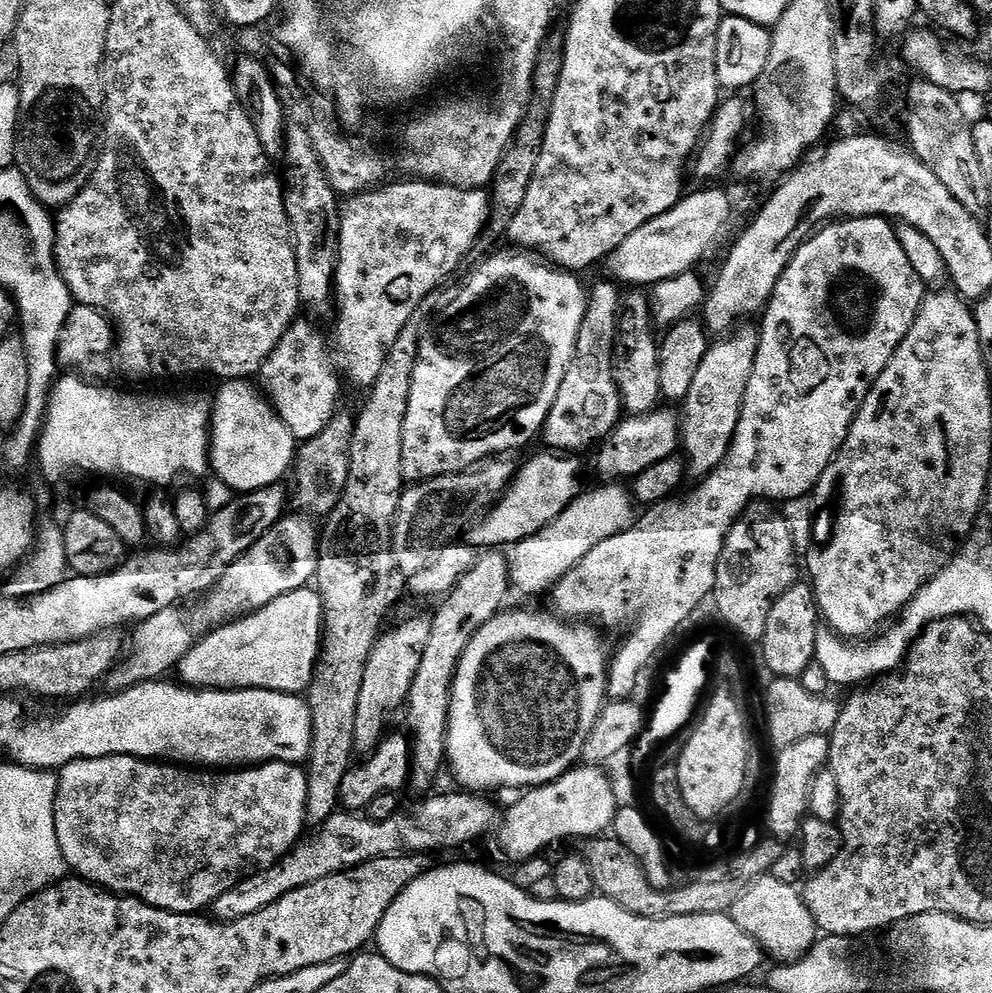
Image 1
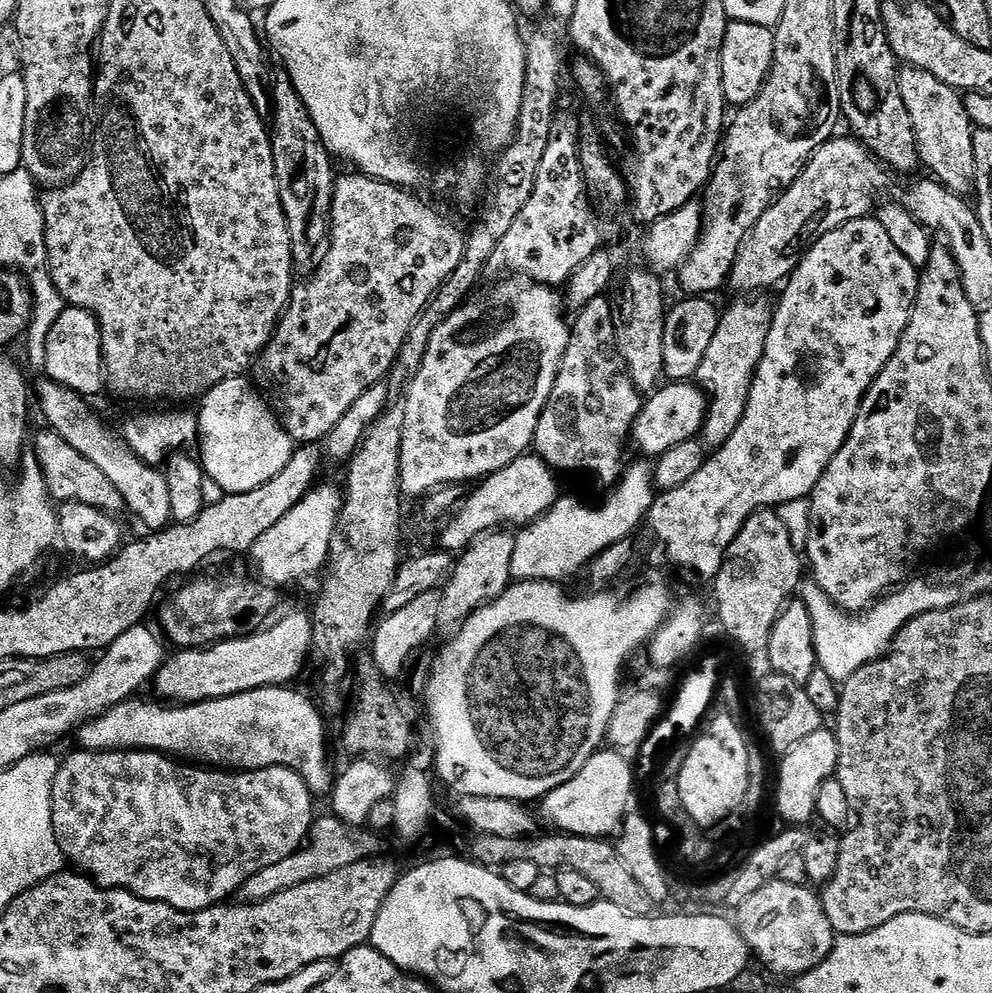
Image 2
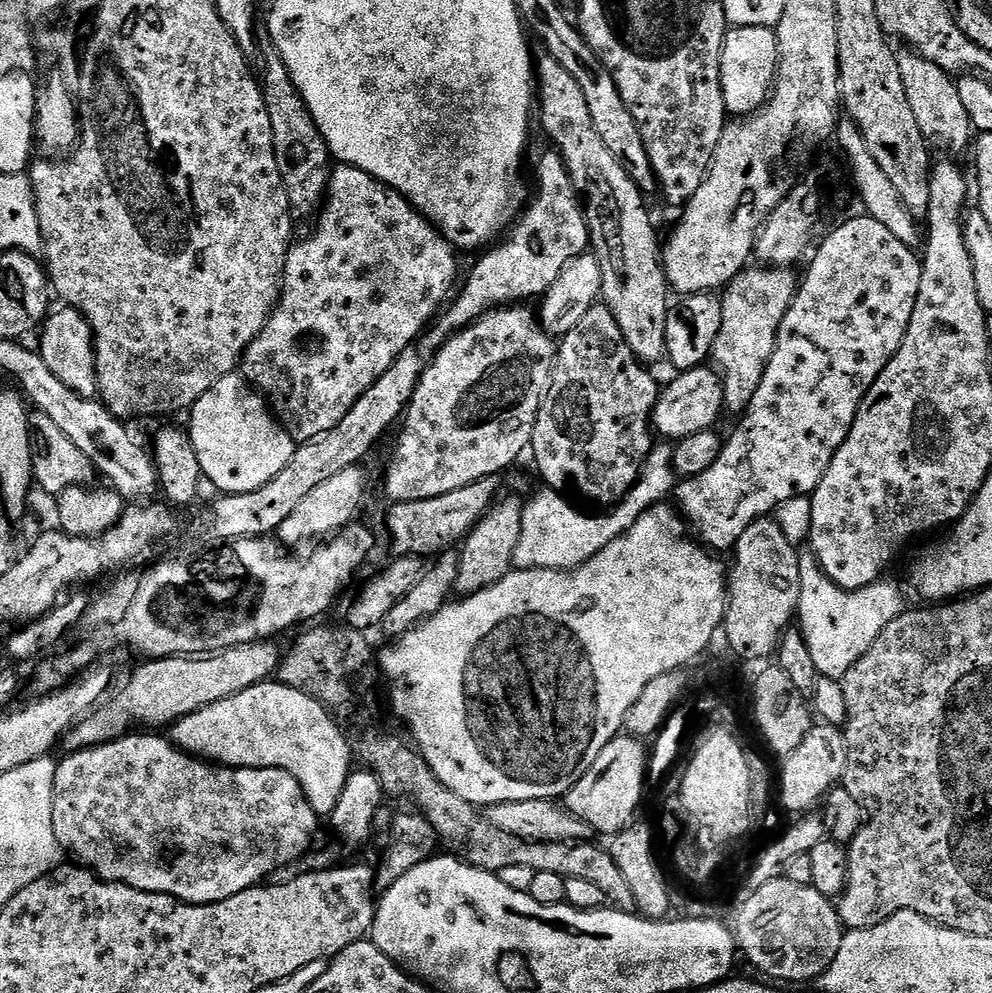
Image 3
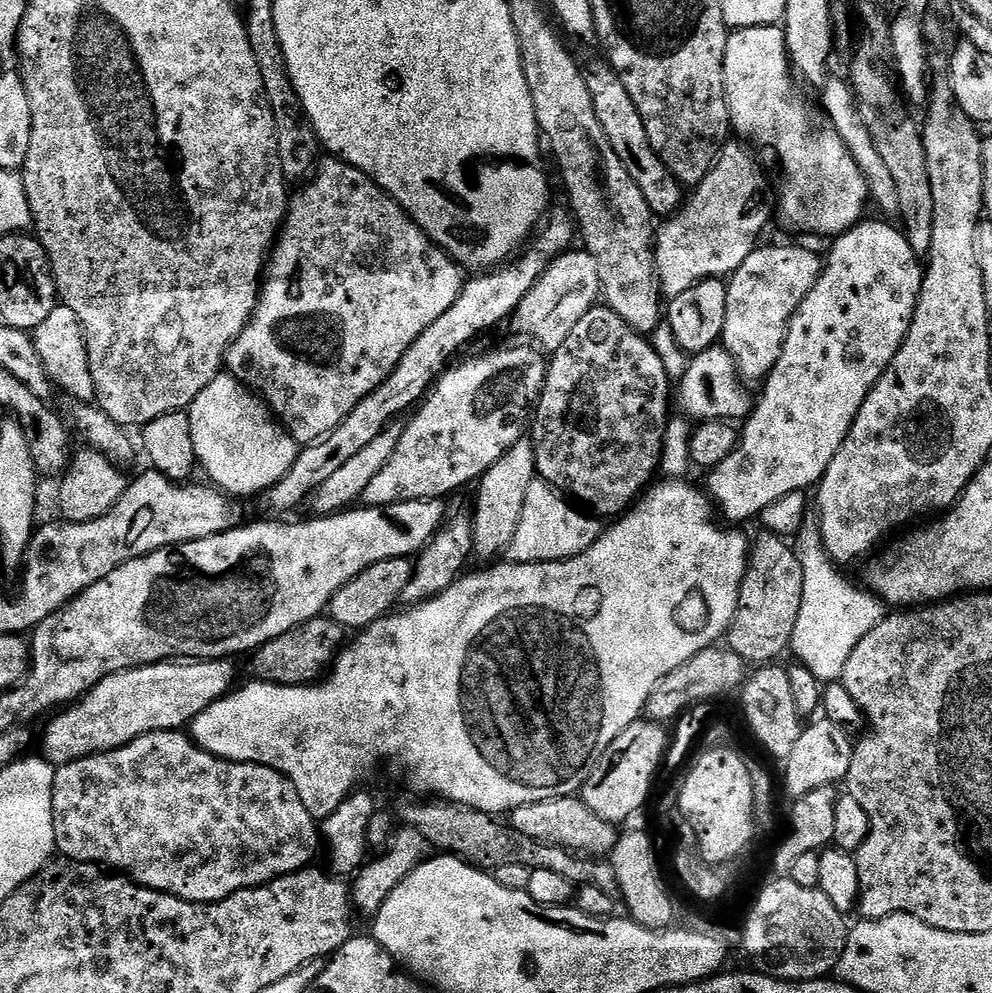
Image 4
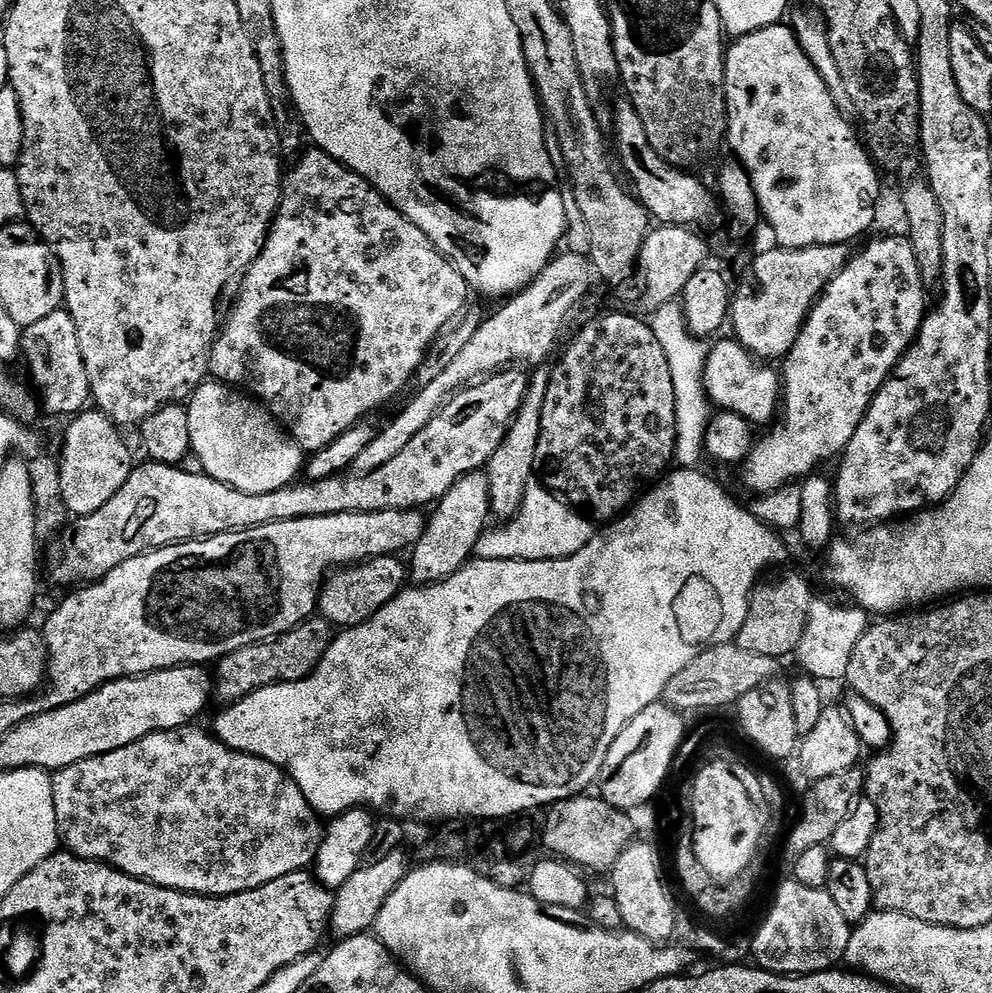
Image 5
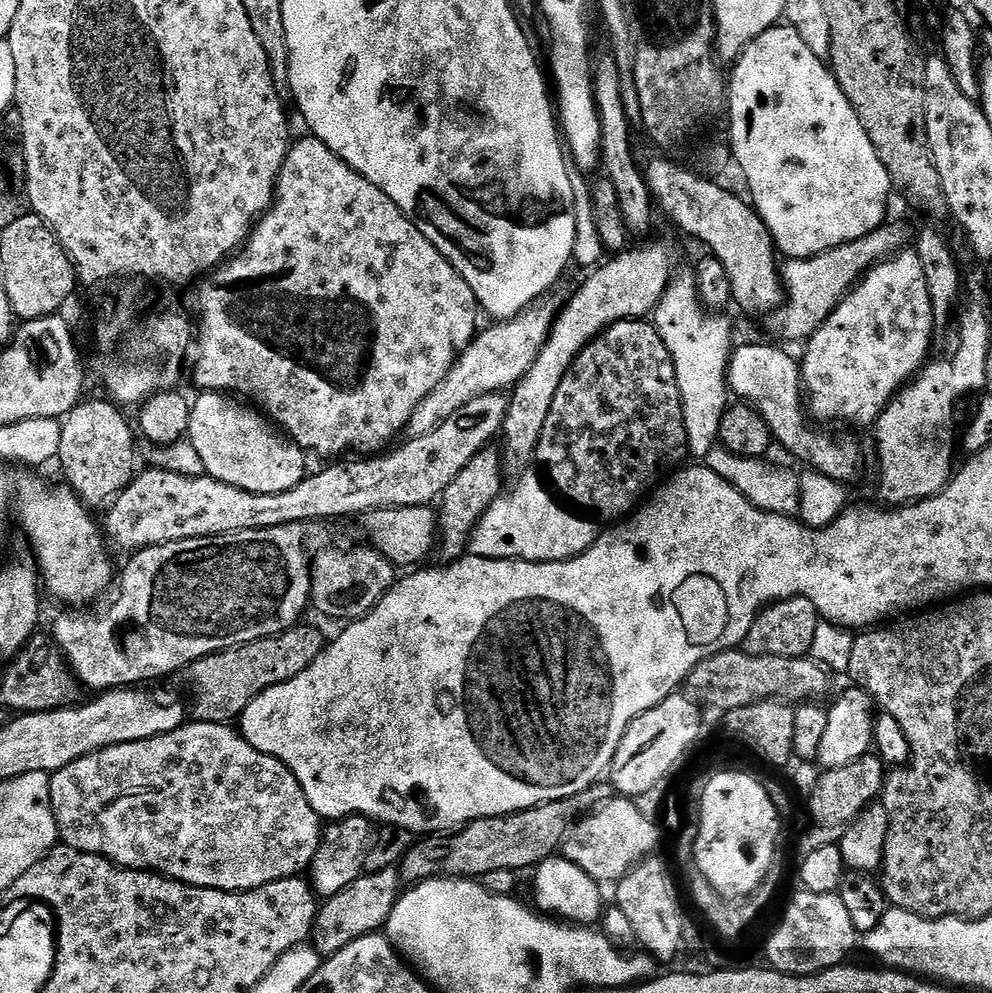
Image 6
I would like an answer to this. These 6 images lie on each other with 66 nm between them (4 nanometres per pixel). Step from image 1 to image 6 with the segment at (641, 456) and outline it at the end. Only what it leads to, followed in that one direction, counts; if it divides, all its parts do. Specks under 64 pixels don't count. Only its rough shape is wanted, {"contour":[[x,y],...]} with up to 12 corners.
{"contour":[[733,347],[728,387],[811,471],[849,482],[864,464],[806,415],[797,357]]}

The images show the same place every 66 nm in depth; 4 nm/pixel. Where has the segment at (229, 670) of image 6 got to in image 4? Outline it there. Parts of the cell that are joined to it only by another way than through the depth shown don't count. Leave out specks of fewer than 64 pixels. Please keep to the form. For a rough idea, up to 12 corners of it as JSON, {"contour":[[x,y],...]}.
{"contour":[[331,618],[286,630],[251,653],[255,679],[319,681],[346,644]]}

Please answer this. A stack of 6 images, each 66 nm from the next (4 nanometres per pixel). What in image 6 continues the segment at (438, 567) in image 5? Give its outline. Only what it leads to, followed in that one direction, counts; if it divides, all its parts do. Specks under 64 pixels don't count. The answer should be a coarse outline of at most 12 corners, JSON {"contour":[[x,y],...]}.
{"contour":[[499,451],[474,454],[438,501],[441,561],[505,491]]}

